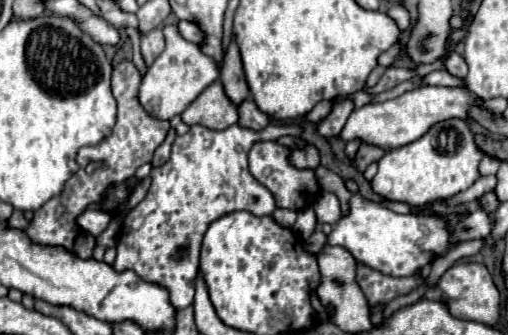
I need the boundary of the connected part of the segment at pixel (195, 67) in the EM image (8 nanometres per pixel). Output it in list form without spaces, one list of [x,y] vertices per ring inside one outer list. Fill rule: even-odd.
[[[165,25],[163,33],[167,39],[167,47],[155,59],[155,63],[147,69],[147,73],[139,85],[137,99],[151,117],[169,121],[175,115],[181,115],[189,107],[189,103],[199,95],[199,91],[203,91],[213,81],[219,79],[219,69],[211,57],[201,53],[199,45],[189,43],[183,37],[179,37],[175,25]]]

